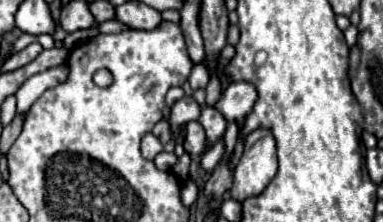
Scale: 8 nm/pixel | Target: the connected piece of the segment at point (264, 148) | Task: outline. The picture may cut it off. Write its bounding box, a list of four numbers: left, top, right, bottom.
[230,129,276,201]

